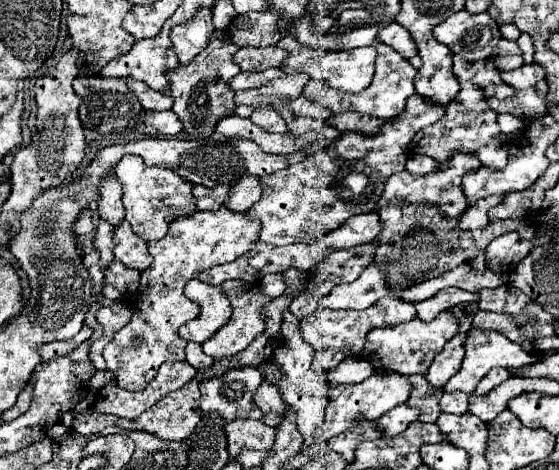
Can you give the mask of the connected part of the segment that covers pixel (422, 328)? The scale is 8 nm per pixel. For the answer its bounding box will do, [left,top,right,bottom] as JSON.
[362,310,458,374]

